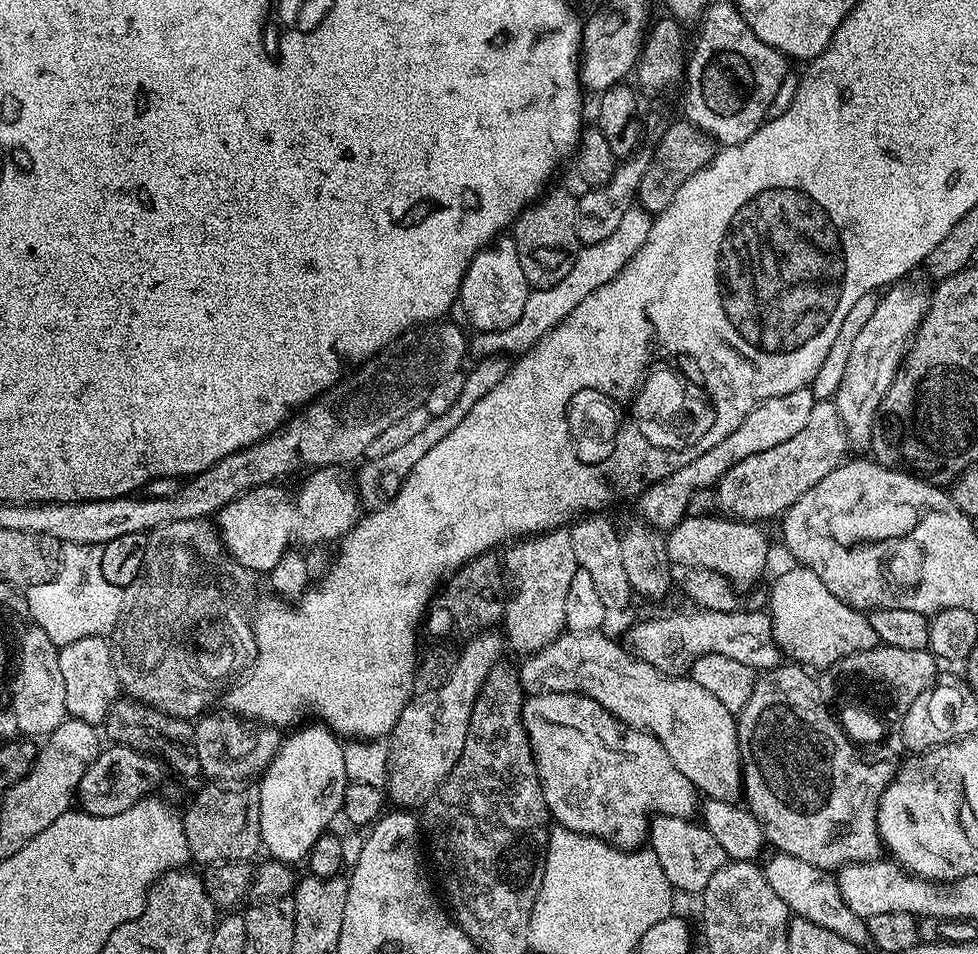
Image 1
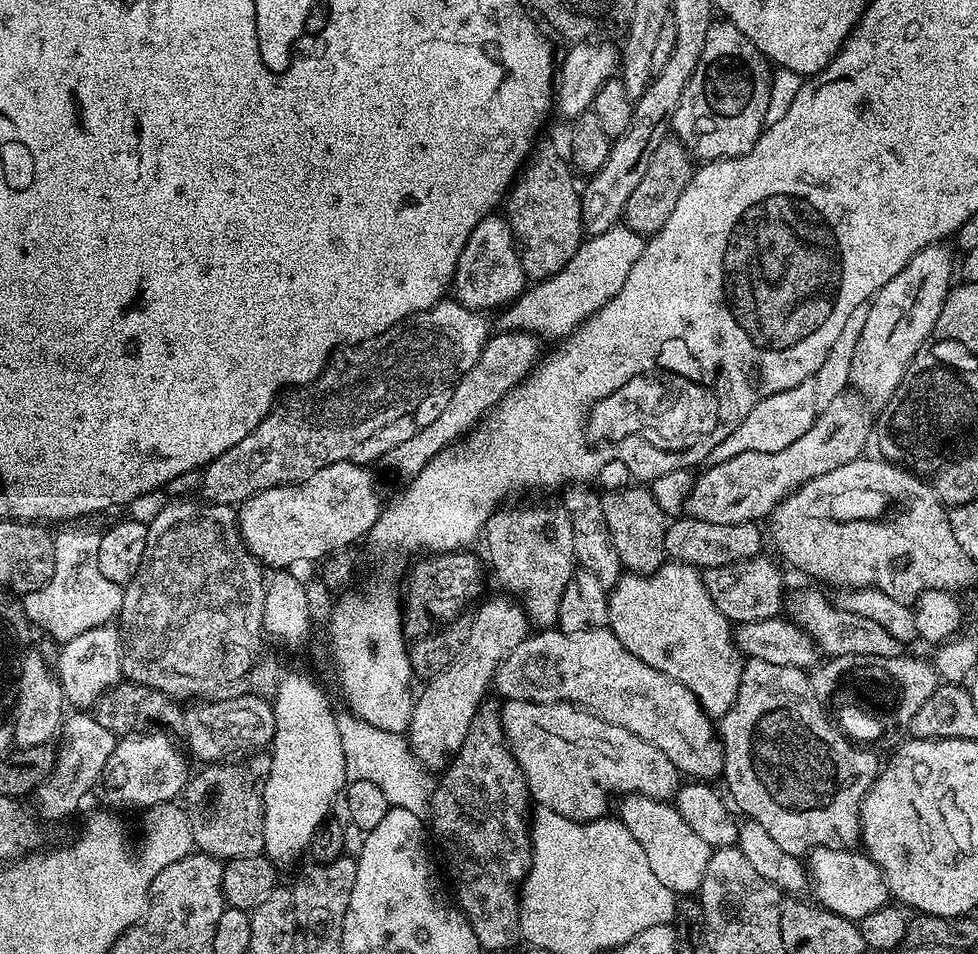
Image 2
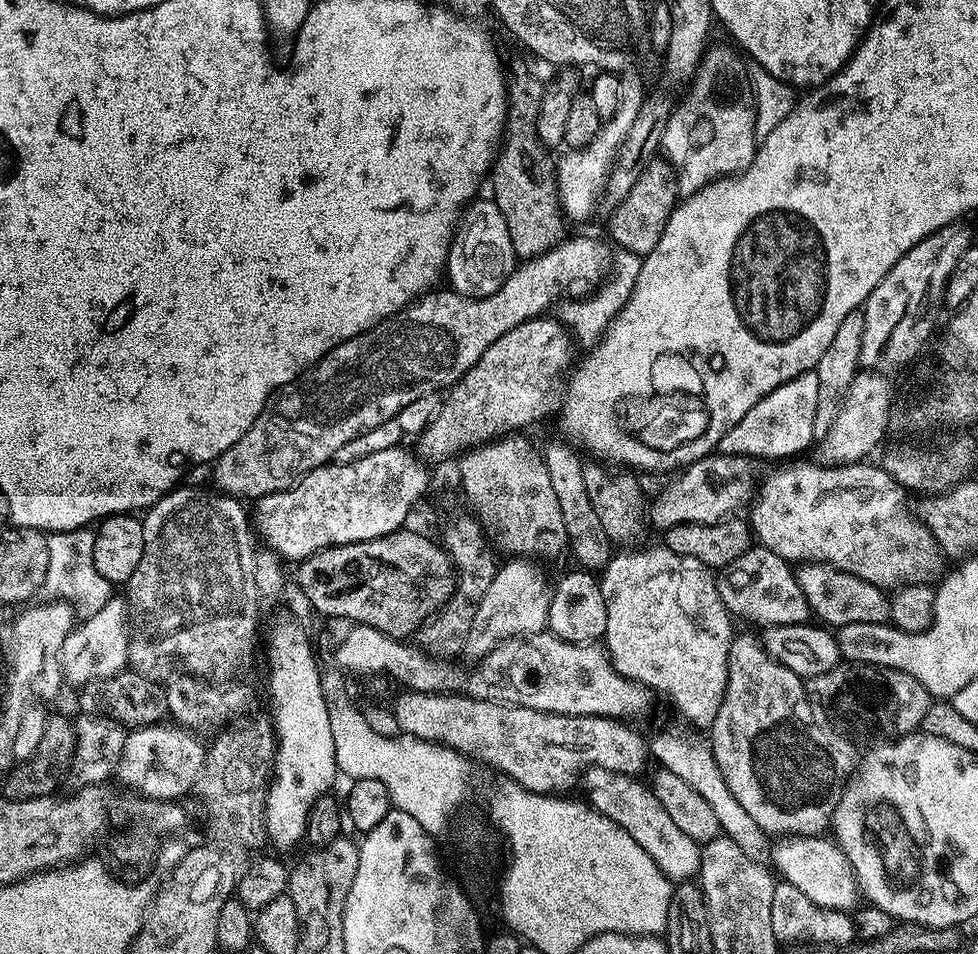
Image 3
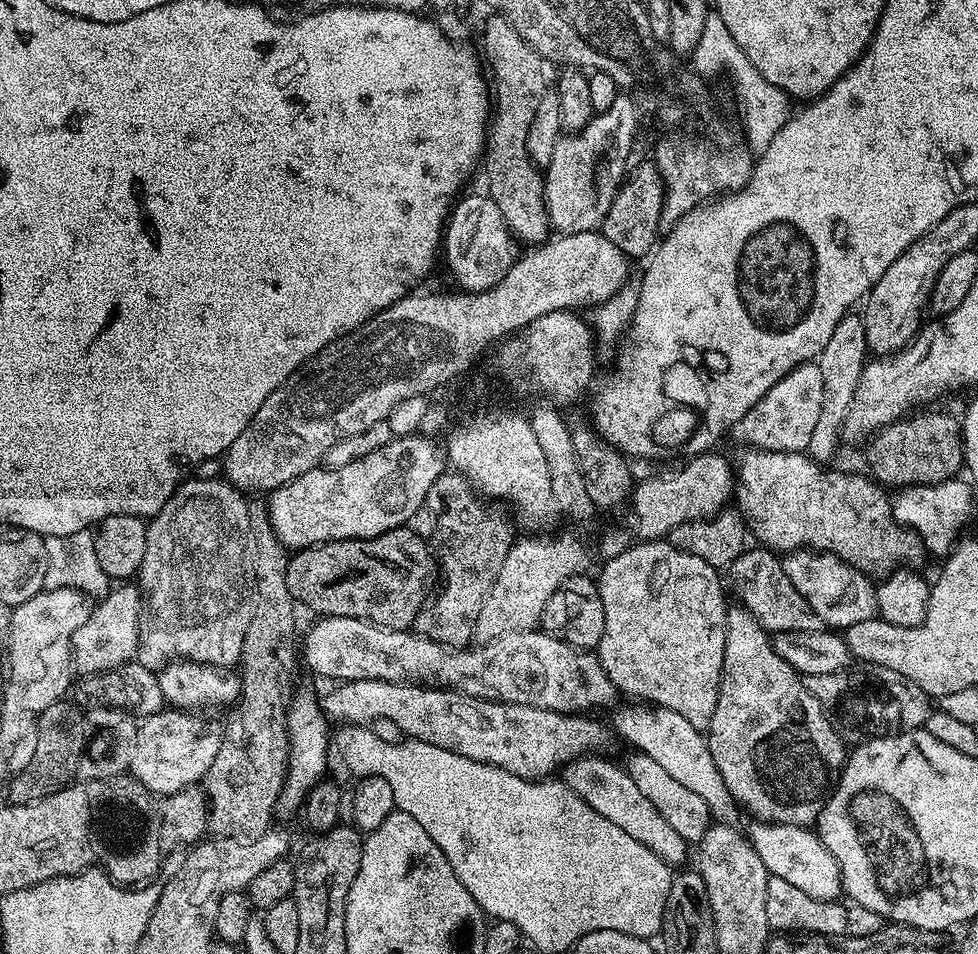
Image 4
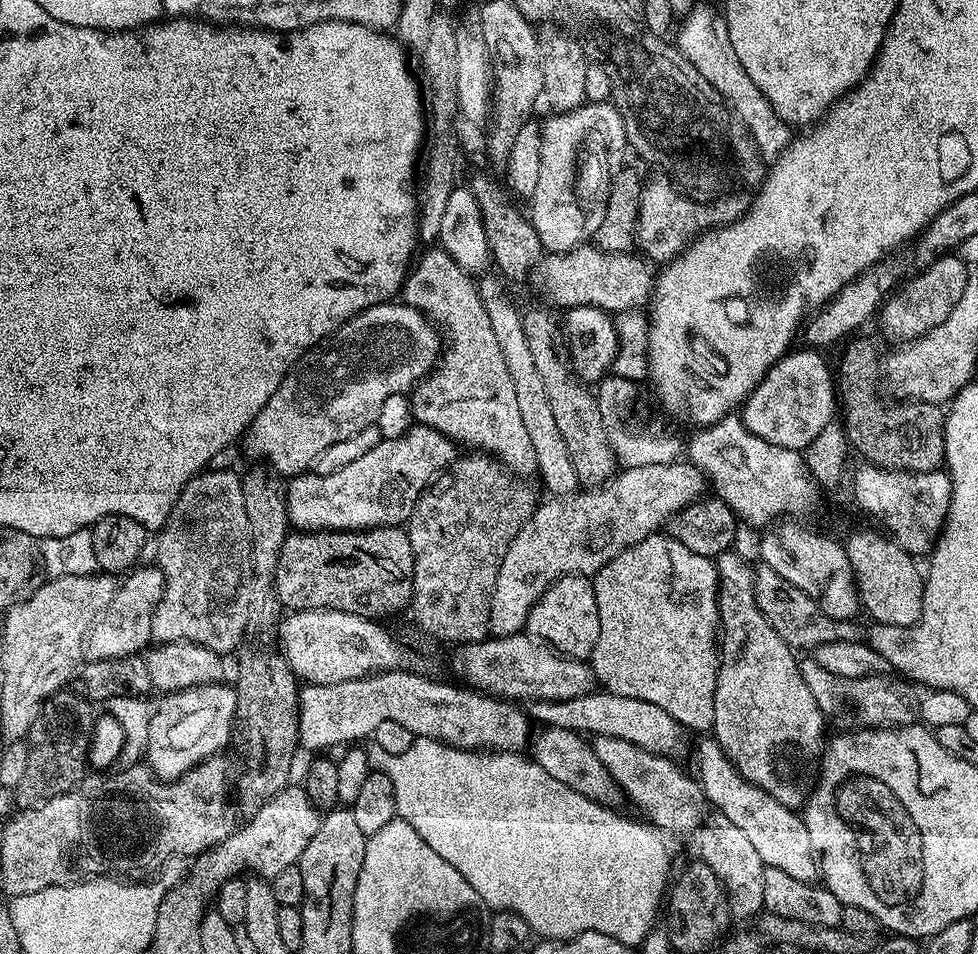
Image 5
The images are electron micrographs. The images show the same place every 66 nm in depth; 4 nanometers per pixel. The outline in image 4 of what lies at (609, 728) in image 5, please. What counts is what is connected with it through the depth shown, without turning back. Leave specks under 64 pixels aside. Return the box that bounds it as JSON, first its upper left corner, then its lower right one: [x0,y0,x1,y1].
[613,702,738,825]

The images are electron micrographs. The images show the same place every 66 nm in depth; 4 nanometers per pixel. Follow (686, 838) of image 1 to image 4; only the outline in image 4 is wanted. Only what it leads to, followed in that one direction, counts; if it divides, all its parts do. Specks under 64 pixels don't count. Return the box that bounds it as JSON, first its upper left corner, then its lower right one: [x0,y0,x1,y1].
[562,754,688,866]

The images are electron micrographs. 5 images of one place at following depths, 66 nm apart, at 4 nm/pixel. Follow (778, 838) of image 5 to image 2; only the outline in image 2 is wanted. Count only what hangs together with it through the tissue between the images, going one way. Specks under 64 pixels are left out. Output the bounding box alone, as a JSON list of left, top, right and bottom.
[806,848,890,922]

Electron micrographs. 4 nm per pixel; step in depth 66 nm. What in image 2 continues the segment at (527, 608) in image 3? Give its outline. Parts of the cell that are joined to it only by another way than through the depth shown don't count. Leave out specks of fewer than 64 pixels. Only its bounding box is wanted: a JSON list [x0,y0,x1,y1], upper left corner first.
[406,595,530,770]

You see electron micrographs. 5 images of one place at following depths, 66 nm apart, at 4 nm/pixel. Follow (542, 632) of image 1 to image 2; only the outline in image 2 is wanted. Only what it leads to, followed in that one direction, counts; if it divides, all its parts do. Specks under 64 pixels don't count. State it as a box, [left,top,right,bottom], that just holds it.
[482,504,577,630]

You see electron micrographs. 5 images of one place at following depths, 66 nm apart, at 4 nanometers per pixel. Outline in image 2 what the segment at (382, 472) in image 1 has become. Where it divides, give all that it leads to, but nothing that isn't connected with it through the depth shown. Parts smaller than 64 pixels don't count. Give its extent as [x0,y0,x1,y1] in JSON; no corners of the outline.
[383,330,542,482]

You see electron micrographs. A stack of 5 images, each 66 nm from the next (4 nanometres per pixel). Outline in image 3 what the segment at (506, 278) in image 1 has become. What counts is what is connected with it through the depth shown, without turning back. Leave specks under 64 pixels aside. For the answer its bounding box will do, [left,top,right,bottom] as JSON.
[445,199,518,299]

